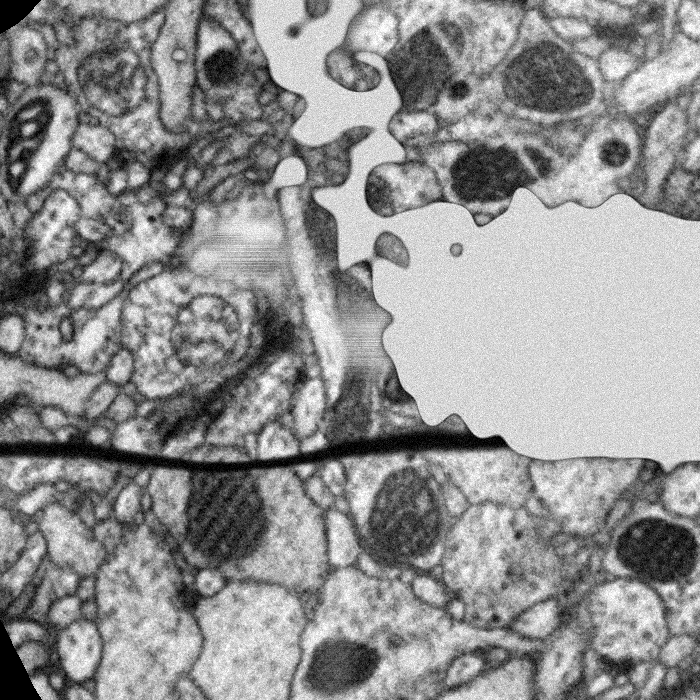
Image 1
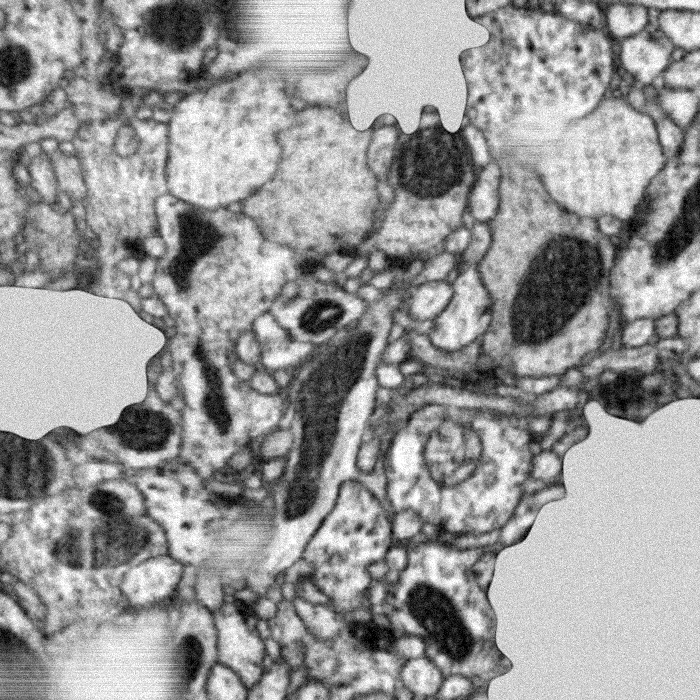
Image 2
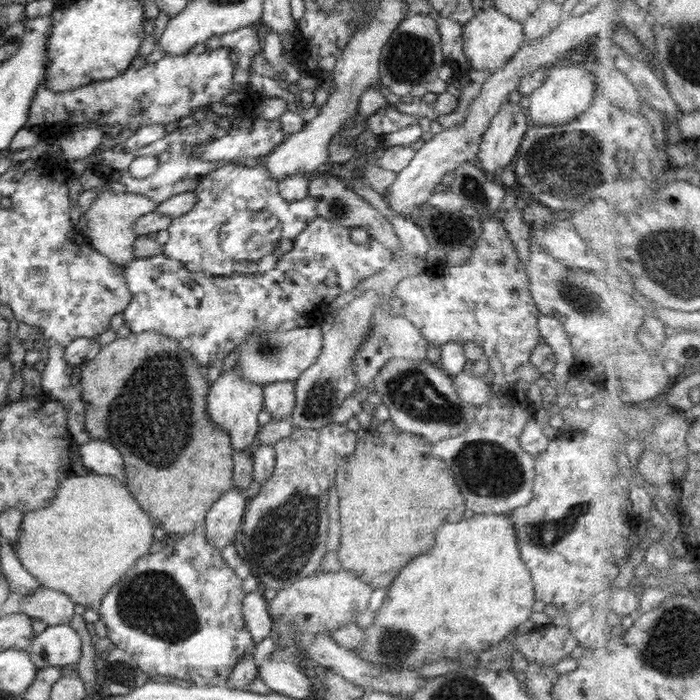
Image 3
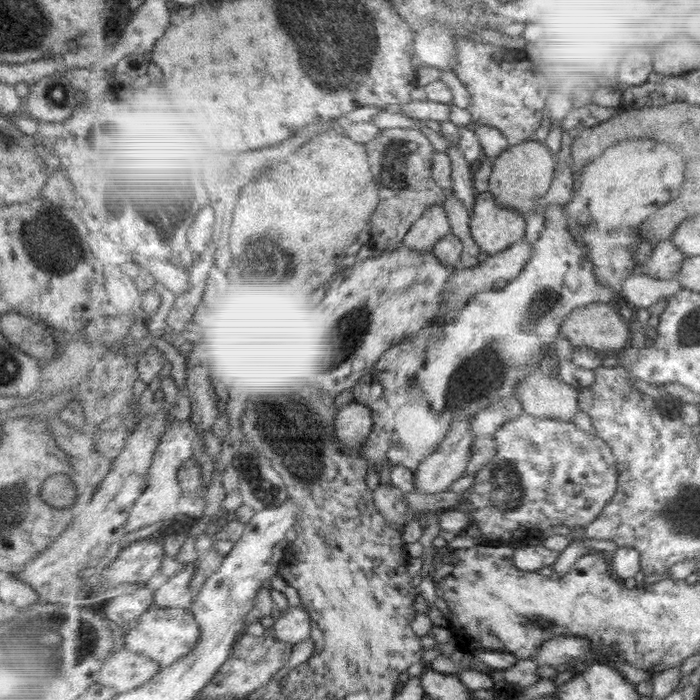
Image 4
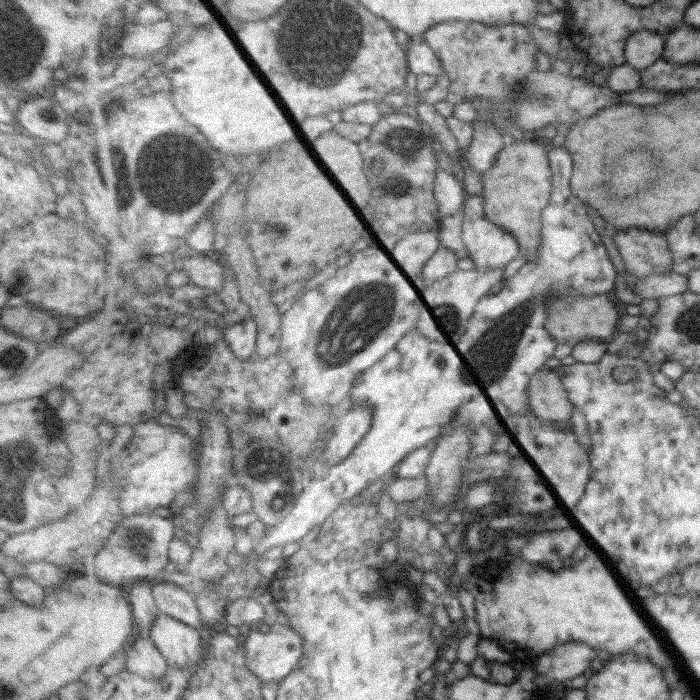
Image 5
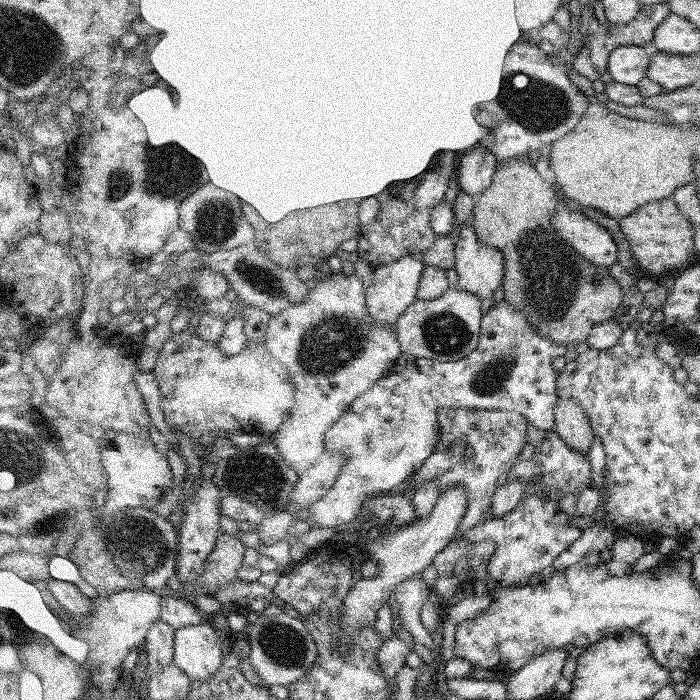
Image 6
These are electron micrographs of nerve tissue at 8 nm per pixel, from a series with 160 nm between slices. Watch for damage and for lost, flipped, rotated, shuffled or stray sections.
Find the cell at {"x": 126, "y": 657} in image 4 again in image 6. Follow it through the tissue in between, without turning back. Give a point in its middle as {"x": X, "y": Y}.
{"x": 171, "y": 684}

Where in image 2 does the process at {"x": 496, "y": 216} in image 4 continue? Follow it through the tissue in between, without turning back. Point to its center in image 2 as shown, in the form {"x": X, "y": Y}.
{"x": 468, "y": 317}

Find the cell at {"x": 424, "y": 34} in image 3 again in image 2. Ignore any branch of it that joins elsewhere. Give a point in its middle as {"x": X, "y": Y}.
{"x": 270, "y": 694}

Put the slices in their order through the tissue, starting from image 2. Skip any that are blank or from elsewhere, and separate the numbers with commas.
2, 1, 3, 6, 5, 4

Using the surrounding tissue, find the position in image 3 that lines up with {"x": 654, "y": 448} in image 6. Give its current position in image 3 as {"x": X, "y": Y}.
{"x": 28, "y": 237}

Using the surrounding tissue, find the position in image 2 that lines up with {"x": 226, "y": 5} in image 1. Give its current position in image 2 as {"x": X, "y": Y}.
{"x": 242, "y": 699}

